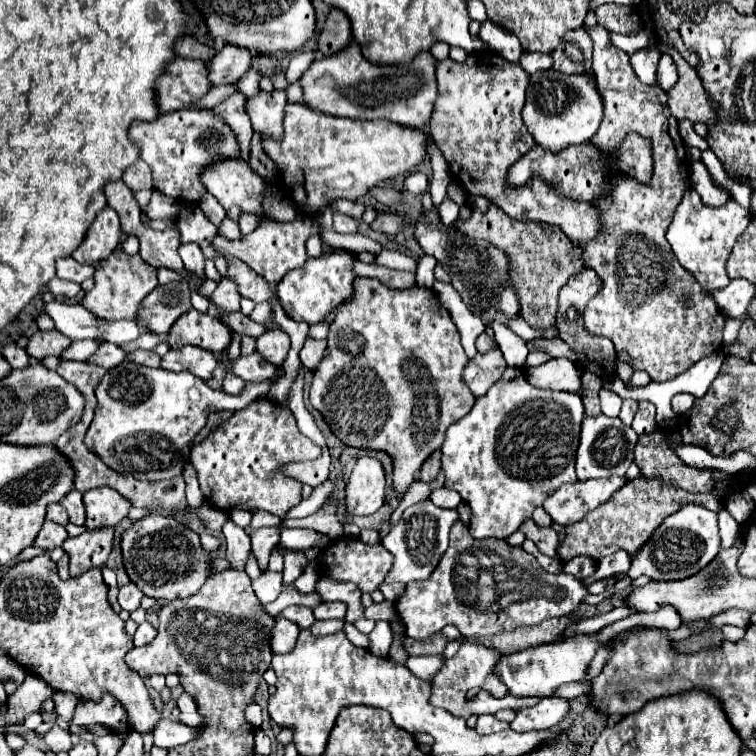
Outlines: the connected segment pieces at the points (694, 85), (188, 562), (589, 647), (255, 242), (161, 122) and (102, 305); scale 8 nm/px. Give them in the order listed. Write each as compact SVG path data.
M658 43L656 45L662 53L672 55L676 67L678 67L678 83L666 93L668 95L668 107L674 115L674 119L682 121L682 119L690 119L694 121L704 121L714 123L716 121L716 109L714 105L708 101L706 91L702 87L700 77L696 75L696 71L682 59L682 55L678 51L674 51L674 47Z
M158 513L136 521L130 529L124 531L122 553L130 581L138 585L146 597L154 597L162 603L186 599L198 593L212 575L212 555L200 545L200 537L184 527L178 519Z
M598 633L592 635L570 635L562 641L552 641L552 643L540 643L536 647L506 655L500 659L494 667L498 671L500 679L508 687L508 693L514 697L548 697L552 695L560 685L564 683L574 683L580 681L588 675L588 667L592 657L596 655L596 649L602 647L602 639Z
M300 215L290 223L276 223L276 221L262 223L256 227L256 231L252 231L250 235L246 235L240 241L232 241L232 239L226 239L222 235L216 235L212 239L212 247L214 247L214 251L234 255L236 259L240 259L248 267L252 267L258 275L262 275L270 285L276 285L290 269L302 267L302 263L306 261L306 255L302 255L304 243L312 235L318 235L318 221L314 217Z
M190 107L164 113L154 121L134 121L130 139L140 145L140 157L152 169L154 189L188 205L196 205L206 193L206 185L200 179L206 167L226 159L242 159L236 133L212 109Z
M118 247L108 259L96 265L94 289L86 293L84 307L102 319L134 319L142 299L158 285L156 269L150 267L140 255L128 255Z

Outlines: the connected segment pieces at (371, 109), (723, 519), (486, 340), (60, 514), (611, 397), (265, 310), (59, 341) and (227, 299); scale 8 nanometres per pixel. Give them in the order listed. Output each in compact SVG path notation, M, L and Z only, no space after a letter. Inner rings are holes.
M356 41L334 55L314 61L300 81L304 87L304 103L314 111L350 119L390 119L420 129L428 125L438 97L436 59L428 51L418 53L408 71L408 63L378 65L368 59L362 61L362 49Z
M718 511L718 527L720 527L720 539L722 539L722 549L726 547L734 547L734 543L738 541L738 531L740 531L740 523L726 511Z
M482 333L482 335L480 335L480 339L476 341L476 349L478 349L478 353L492 351L494 347L498 347L496 339L494 339L494 337L490 337L490 335L486 335L486 333Z
M52 503L50 507L48 507L48 511L46 511L46 519L50 519L50 521L54 521L54 523L58 523L58 525L68 525L68 515L66 515L66 511L62 509L62 505L60 503Z
M602 389L600 391L601 411L609 417L617 417L620 412L620 405L622 405L622 399L618 395L614 395L612 391L606 391Z
M258 303L256 307L254 307L254 311L250 313L250 319L254 319L254 321L258 321L258 323L262 323L262 325L268 325L270 323L270 319L272 319L272 307L270 307L270 303Z
M52 329L52 331L36 331L32 337L30 337L30 343L26 347L28 355L30 357L36 357L36 359L44 359L48 355L56 355L60 357L60 353L64 349L68 349L72 341L62 335L58 329Z
M222 277L222 281L218 283L216 291L212 293L212 299L222 311L236 311L236 309L240 309L238 283L234 279L230 279L230 277Z

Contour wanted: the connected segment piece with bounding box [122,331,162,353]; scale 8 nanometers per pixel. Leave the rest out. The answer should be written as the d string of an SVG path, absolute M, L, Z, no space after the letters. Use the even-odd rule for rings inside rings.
M146 331L146 333L142 333L136 341L132 341L132 343L124 343L122 349L124 349L126 353L136 351L136 349L154 349L160 341L162 341L160 335L154 335L154 333L150 333L150 331Z

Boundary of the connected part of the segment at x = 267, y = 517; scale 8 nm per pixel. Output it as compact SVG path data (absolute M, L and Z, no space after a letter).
M263 510L256 511L254 515L252 515L252 520L249 525L245 529L246 533L250 536L252 531L262 527L274 527L278 526L281 522L281 518L278 516L274 516L271 513L268 513Z

